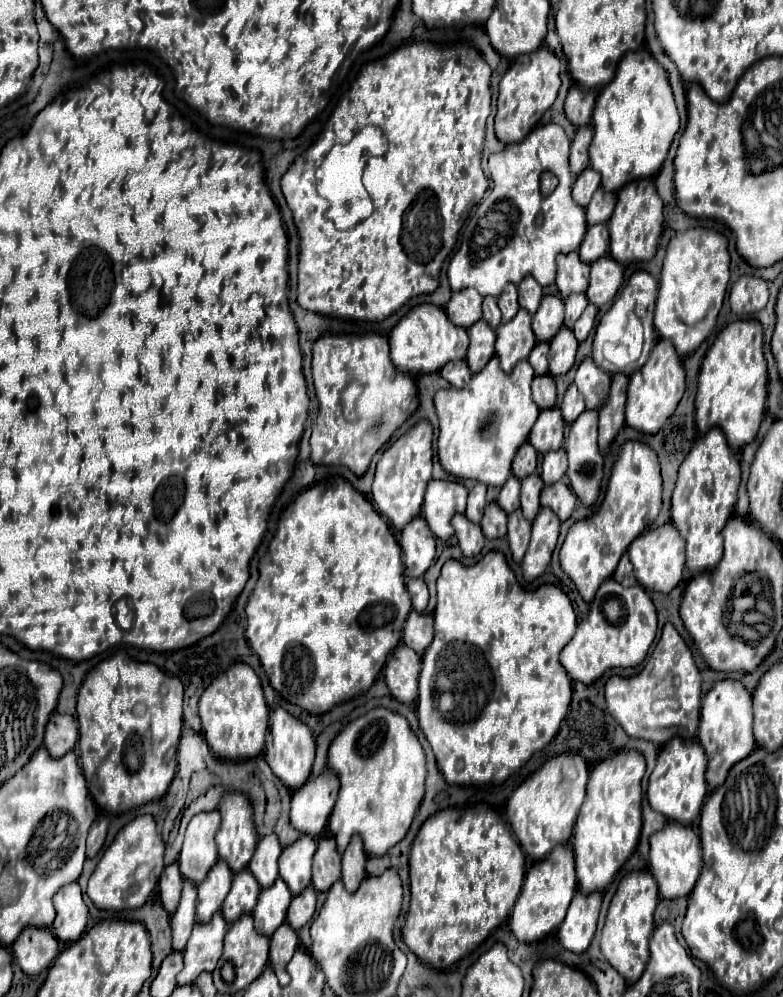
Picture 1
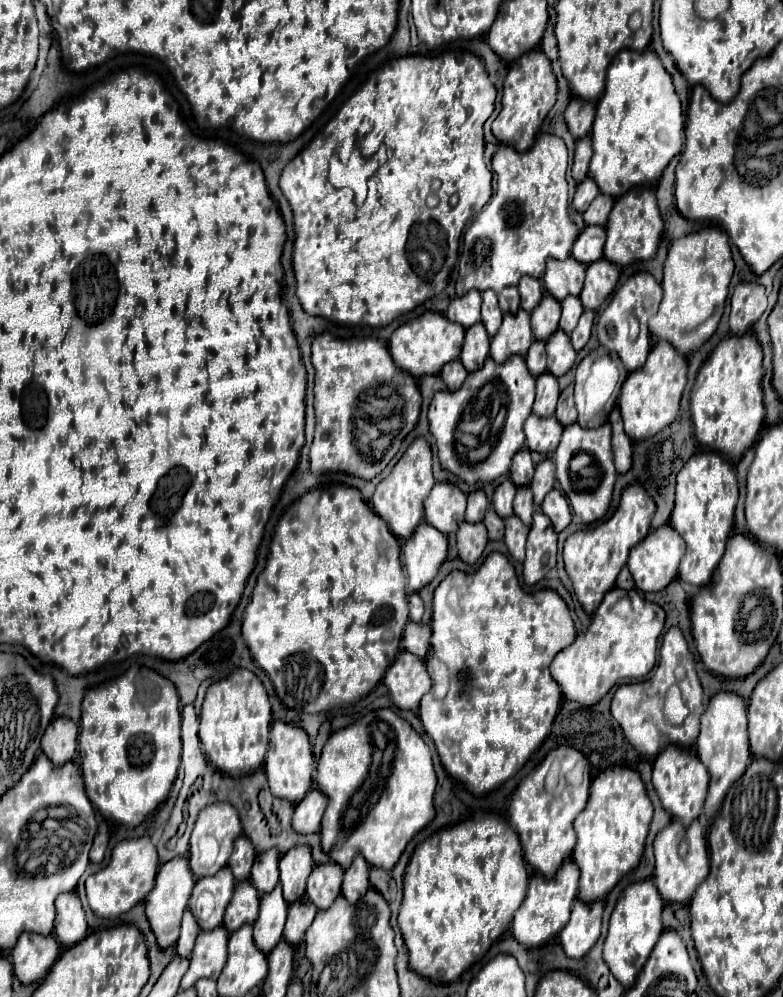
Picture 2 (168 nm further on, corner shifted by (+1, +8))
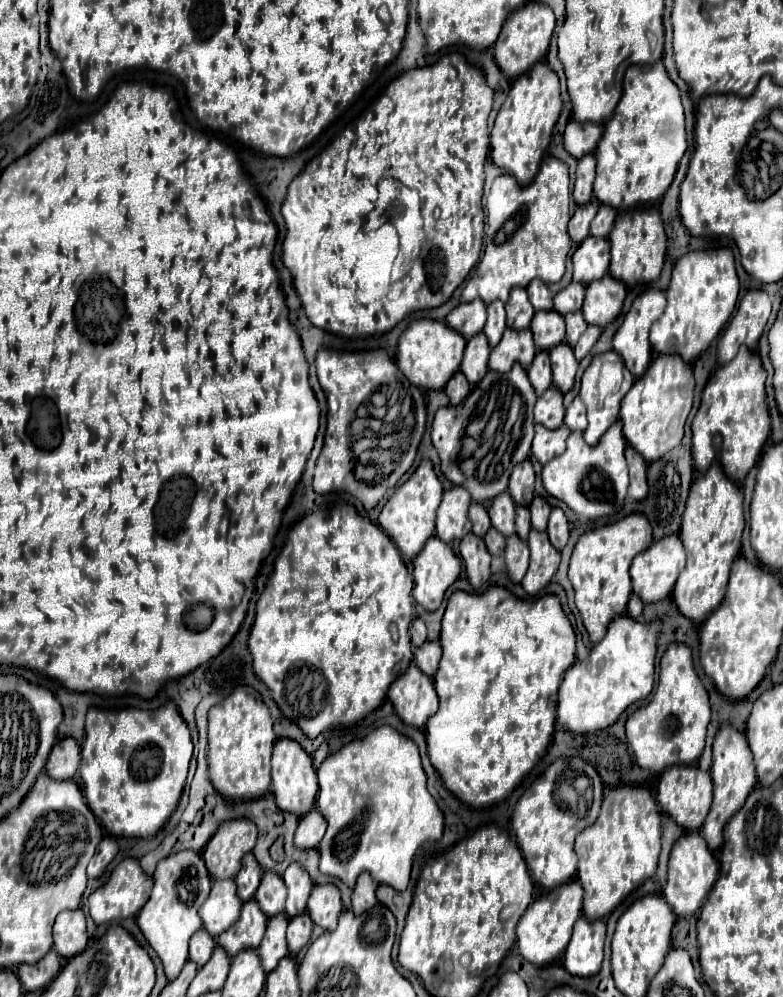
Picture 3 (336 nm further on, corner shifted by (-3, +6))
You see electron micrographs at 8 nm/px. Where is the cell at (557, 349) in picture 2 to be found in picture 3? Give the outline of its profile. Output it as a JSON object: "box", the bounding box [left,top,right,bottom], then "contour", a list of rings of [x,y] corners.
{"box":[550,344,578,394],"contour":[[[558,344],[550,352],[552,370],[554,370],[554,386],[566,394],[572,390],[578,370],[578,360],[574,358],[574,350],[568,344]]]}

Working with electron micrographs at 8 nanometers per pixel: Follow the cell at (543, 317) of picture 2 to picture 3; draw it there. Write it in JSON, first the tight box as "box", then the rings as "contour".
{"box":[530,310,566,350],"contour":[[[554,310],[536,312],[532,318],[532,324],[530,324],[530,330],[534,334],[536,348],[550,350],[564,340],[564,334],[566,334],[564,316],[556,314]]]}

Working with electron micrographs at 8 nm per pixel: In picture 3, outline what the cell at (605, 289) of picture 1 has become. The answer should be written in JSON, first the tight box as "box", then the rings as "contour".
{"box":[582,274,626,328],"contour":[[[610,274],[586,286],[586,298],[582,306],[584,320],[588,324],[606,328],[622,312],[626,298],[626,286],[620,280],[614,280]]]}

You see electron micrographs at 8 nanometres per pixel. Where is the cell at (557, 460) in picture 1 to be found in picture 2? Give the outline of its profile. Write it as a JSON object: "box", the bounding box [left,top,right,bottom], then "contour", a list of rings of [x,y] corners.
{"box":[532,458,556,506],"contour":[[[544,458],[536,464],[536,474],[532,478],[532,490],[536,506],[544,500],[546,492],[550,492],[556,486],[556,466],[550,458]]]}

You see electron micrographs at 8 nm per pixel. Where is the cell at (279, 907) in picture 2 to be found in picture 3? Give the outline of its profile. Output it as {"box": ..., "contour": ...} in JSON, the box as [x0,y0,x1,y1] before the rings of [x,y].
{"box":[258,914,288,972],"contour":[[[284,914],[268,920],[268,928],[266,928],[264,940],[258,950],[260,964],[262,964],[264,972],[272,972],[278,966],[278,962],[288,956],[286,926],[288,926],[288,918]]]}

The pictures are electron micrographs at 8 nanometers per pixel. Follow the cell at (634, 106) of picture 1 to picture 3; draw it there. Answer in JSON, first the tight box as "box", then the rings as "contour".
{"box":[594,62,686,212],"contour":[[[662,62],[654,66],[630,66],[624,76],[624,92],[620,106],[616,106],[616,114],[604,124],[604,134],[600,146],[596,148],[596,182],[594,182],[594,198],[600,204],[608,204],[618,212],[628,212],[636,206],[652,206],[656,204],[672,184],[672,178],[678,170],[680,158],[684,156],[686,132],[684,132],[684,108],[680,102],[678,86],[668,78]]]}

